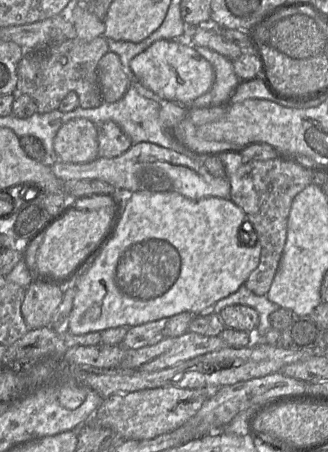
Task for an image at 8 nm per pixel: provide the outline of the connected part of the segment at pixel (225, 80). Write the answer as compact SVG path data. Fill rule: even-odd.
M195 47L213 67L215 78L210 90L194 100L190 107L215 107L227 104L241 82L234 72L232 60L206 47Z

